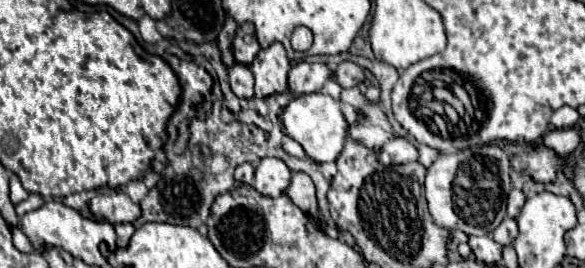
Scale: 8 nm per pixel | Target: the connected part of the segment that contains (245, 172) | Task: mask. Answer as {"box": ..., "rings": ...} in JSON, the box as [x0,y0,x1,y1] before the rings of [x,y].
{"box":[235,164,253,184],"rings":[[[241,164],[235,168],[235,180],[241,184],[253,184],[253,166]]]}

